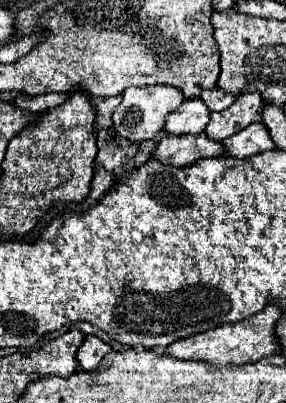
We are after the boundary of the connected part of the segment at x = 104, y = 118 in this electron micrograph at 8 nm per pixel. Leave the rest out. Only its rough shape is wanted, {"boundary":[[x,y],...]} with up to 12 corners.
{"boundary":[[120,95],[98,99],[96,131],[112,127],[112,113],[120,105]]}

